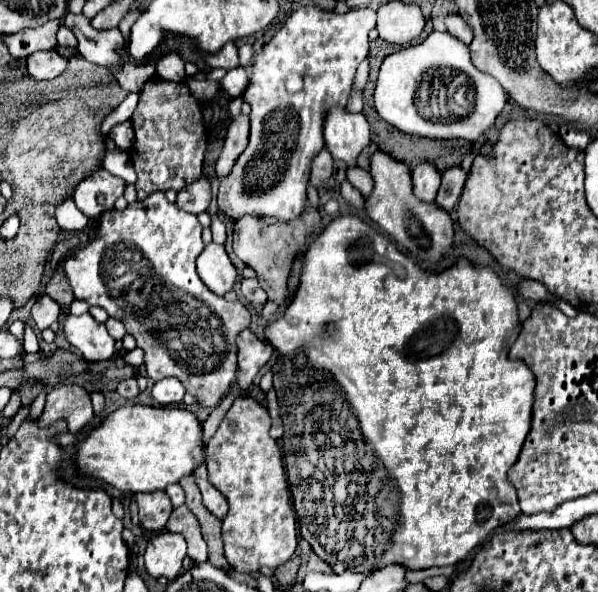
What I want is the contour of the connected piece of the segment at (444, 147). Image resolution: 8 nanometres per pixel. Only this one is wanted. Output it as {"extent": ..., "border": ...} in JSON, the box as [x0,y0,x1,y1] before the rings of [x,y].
{"extent":[363,90,469,172],"border":[[[363,90],[363,96],[365,96],[363,114],[365,114],[365,118],[367,118],[369,124],[371,124],[371,140],[377,144],[379,150],[391,154],[391,156],[397,158],[399,162],[405,162],[409,168],[413,168],[413,164],[419,164],[419,158],[421,158],[421,162],[433,162],[433,164],[437,164],[439,172],[447,170],[449,166],[461,164],[463,156],[465,156],[467,150],[469,150],[469,142],[465,142],[465,140],[433,140],[433,138],[419,138],[419,136],[403,134],[403,132],[399,132],[397,128],[389,126],[387,122],[383,122],[383,120],[377,116],[375,106],[373,106],[373,98],[367,96],[365,90]]]}

